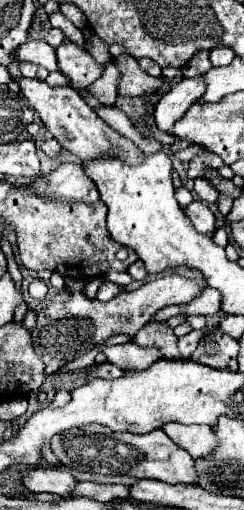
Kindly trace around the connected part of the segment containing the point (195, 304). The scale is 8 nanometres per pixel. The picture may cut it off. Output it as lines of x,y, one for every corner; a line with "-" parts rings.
204,288
204,292
194,298
192,302
188,304
182,304
182,306
170,306
170,308
162,308
158,310
150,320
148,324
152,322
166,322
170,316
176,316
176,314
200,314
200,316
212,316
212,314
218,314
222,308
222,296
216,288

